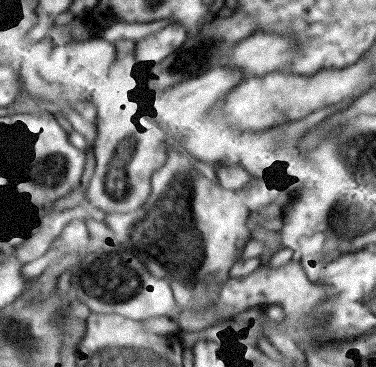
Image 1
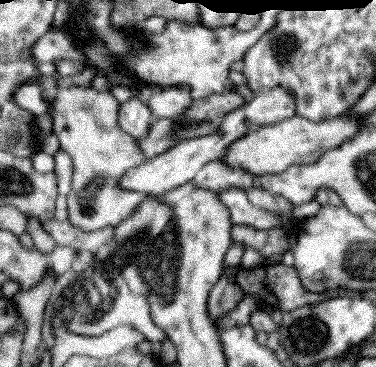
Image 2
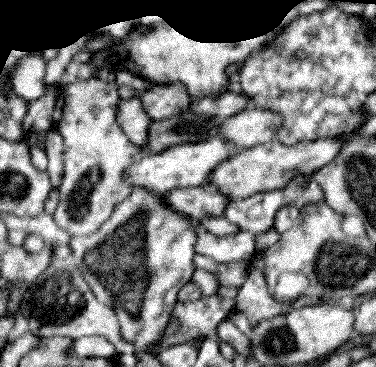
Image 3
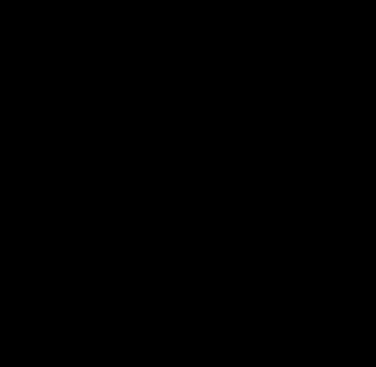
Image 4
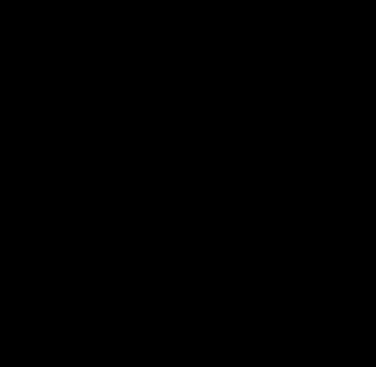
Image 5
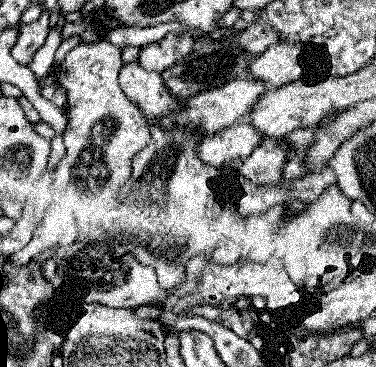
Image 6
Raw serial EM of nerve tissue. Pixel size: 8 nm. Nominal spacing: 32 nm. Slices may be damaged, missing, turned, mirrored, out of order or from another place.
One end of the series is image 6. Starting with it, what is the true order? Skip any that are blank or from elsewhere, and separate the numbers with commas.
6, 1, 3, 2

